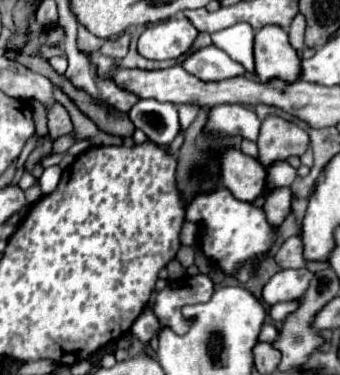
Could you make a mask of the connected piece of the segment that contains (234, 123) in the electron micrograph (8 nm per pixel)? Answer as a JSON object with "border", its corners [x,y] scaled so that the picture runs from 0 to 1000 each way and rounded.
{"border":[[[635,280],[618,291],[606,349],[641,360],[712,360],[718,371],[753,376],[765,355],[765,317],[747,291],[718,280]]]}

